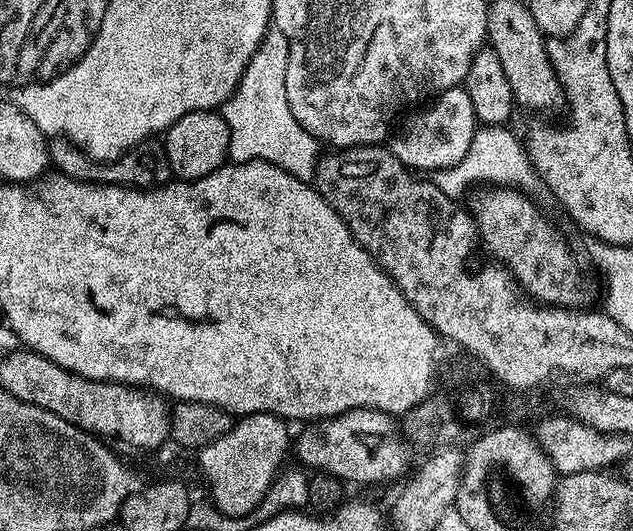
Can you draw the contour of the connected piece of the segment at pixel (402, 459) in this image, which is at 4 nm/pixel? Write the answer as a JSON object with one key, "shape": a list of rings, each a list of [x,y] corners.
{"shape":[[[351,409],[340,413],[337,417],[317,419],[300,433],[300,438],[295,438],[294,453],[300,456],[299,464],[312,471],[329,473],[339,477],[344,483],[357,481],[360,485],[380,485],[383,481],[396,481],[408,469],[412,461],[410,441],[404,435],[403,428],[398,424],[397,418],[390,413],[383,413],[380,409]]]}

